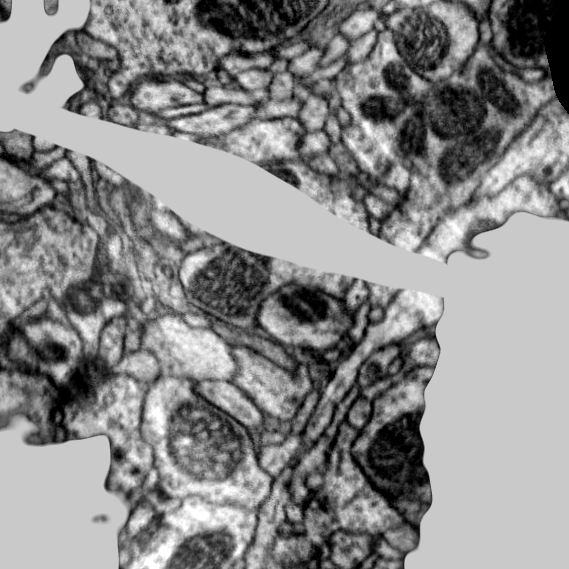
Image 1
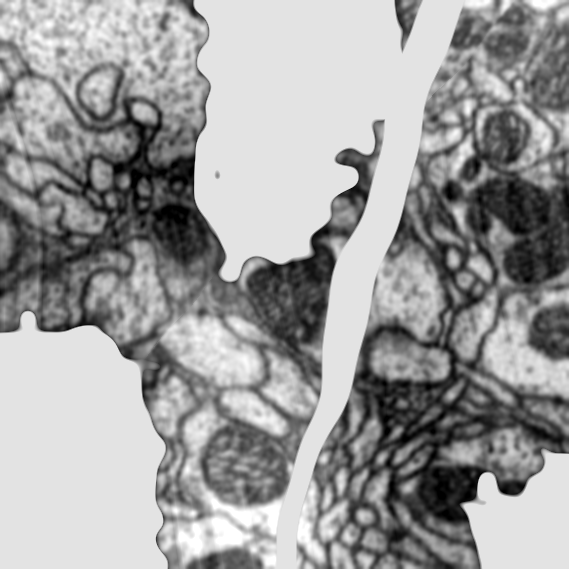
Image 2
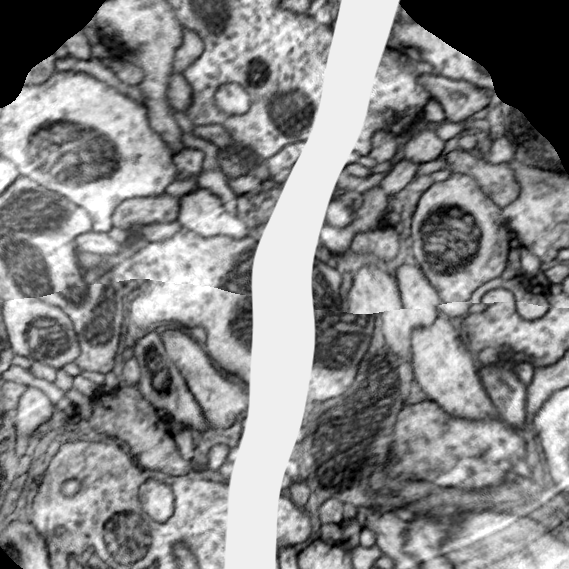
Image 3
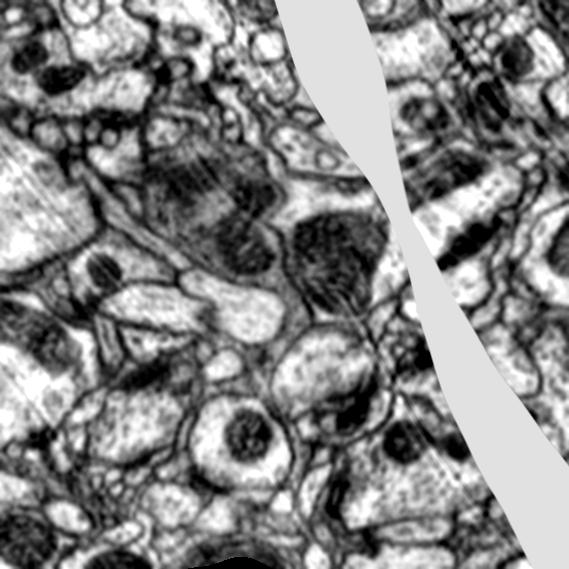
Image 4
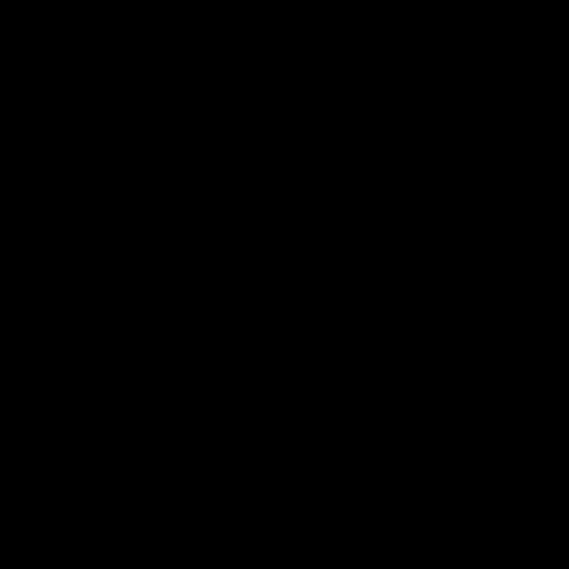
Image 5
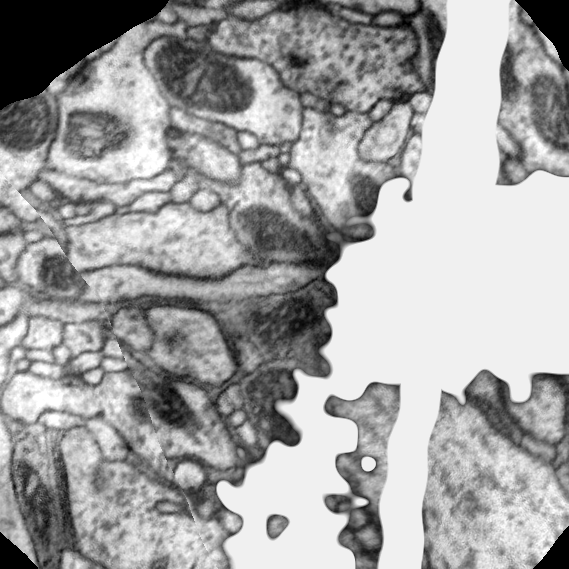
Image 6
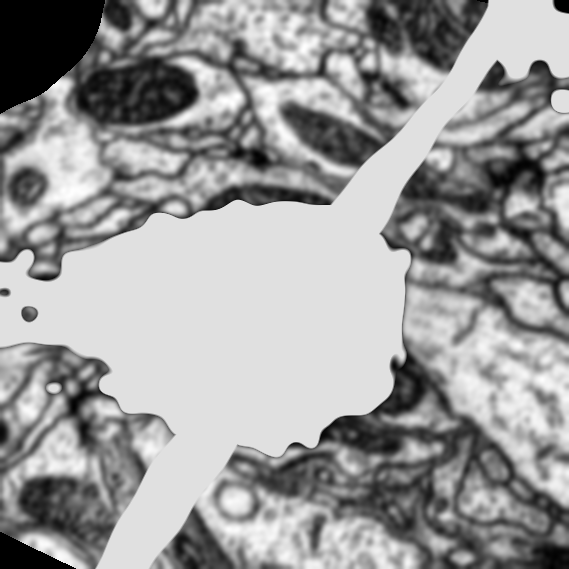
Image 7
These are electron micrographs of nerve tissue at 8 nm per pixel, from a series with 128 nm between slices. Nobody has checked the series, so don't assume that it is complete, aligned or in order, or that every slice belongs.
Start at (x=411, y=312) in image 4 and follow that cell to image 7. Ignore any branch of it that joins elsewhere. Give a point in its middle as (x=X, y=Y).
(x=130, y=157)

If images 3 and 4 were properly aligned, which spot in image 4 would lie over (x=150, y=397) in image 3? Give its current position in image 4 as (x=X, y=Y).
(x=401, y=86)

